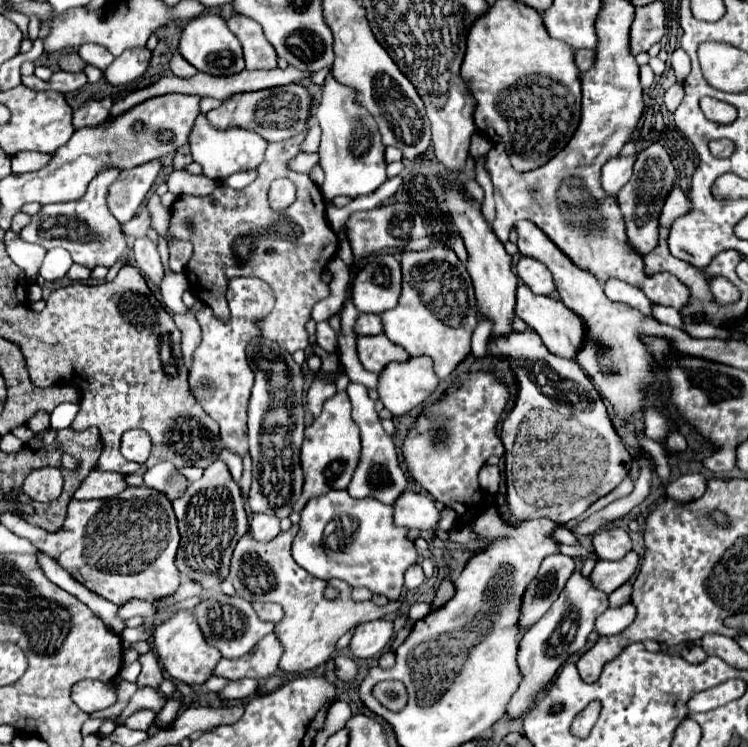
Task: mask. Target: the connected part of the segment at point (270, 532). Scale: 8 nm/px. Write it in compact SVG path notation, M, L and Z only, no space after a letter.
M254 515L250 521L250 533L256 541L272 541L280 533L280 521L270 515Z

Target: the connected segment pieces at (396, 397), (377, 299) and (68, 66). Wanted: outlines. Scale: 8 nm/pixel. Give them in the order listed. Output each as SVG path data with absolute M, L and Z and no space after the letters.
M426 355L392 361L378 375L378 395L392 415L404 415L422 405L438 387L432 359Z
M378 253L354 277L350 287L360 313L382 313L396 307L402 289L400 261L394 253Z
M68 53L68 55L62 55L60 57L60 67L64 71L82 71L84 69L84 61L76 55L76 53Z

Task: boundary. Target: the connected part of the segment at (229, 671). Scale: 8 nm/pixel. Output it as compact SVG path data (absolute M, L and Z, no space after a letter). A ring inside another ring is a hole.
M268 635L248 655L242 655L238 659L222 657L212 675L224 679L242 679L242 677L264 679L268 675L278 673L280 655L282 655L282 647L278 639L274 635Z

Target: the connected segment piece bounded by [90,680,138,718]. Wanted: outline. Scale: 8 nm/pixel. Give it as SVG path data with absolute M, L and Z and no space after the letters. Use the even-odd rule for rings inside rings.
M122 680L118 684L118 701L112 707L95 711L90 715L90 718L108 718L111 716L118 716L121 714L122 710L129 703L130 699L137 691L138 686L136 683Z

